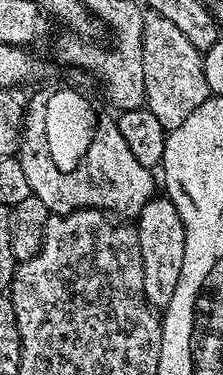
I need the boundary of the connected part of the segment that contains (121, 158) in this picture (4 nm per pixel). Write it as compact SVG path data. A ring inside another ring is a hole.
M103 109L103 135L105 135L105 157L99 163L99 175L29 175L27 185L30 192L43 201L49 213L66 215L72 211L81 211L85 207L100 209L112 213L125 221L136 220L137 214L153 198L154 172L150 168L139 165L131 149L123 141L123 133L119 133L117 120L108 110Z

